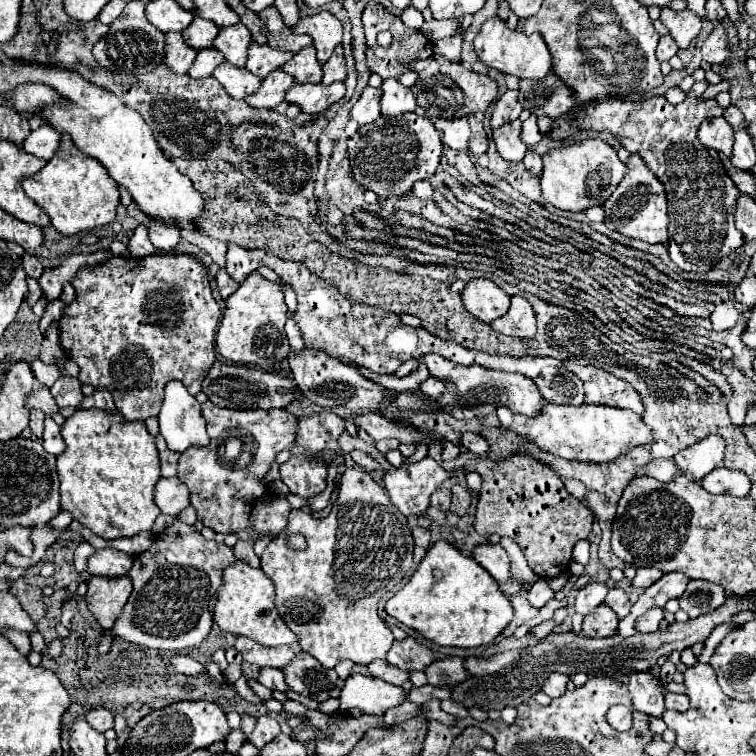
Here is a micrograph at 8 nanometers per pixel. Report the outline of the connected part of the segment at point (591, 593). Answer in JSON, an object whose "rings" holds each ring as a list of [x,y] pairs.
{"rings":[[[589,582],[587,586],[583,586],[583,588],[577,592],[577,596],[575,596],[575,610],[577,610],[579,614],[583,614],[583,616],[589,614],[589,612],[593,612],[593,608],[599,606],[599,604],[605,600],[607,592],[609,592],[607,584]]]}

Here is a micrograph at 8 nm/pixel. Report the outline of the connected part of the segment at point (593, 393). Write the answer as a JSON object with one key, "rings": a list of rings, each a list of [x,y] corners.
{"rings":[[[571,364],[569,368],[571,368],[571,372],[575,372],[583,380],[587,404],[605,404],[605,406],[615,406],[615,408],[629,408],[639,416],[643,414],[641,398],[629,382],[625,382],[625,380],[605,372],[605,370],[593,368],[593,366]]]}

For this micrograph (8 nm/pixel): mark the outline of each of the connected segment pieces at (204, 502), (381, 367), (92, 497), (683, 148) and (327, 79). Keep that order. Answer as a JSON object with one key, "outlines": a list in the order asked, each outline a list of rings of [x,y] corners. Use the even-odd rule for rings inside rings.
{"outlines":[[[[211,400],[203,404],[203,418],[207,422],[209,444],[207,446],[189,446],[181,452],[177,478],[187,484],[191,492],[191,504],[197,510],[197,516],[205,526],[211,526],[217,532],[237,532],[241,540],[257,540],[261,534],[271,532],[273,536],[281,534],[287,516],[291,512],[285,496],[271,492],[269,484],[263,482],[275,456],[295,442],[297,418],[285,408],[271,410],[229,410],[219,408]],[[239,438],[239,454],[227,454],[227,440]]],[[[233,244],[229,246],[229,250],[227,250],[227,272],[233,280],[242,283],[259,266],[269,266],[285,284],[293,286],[293,290],[297,294],[297,302],[299,302],[293,320],[301,328],[303,340],[309,346],[321,348],[323,352],[327,352],[333,358],[353,362],[353,364],[369,368],[371,372],[377,372],[377,374],[393,374],[405,360],[421,358],[429,352],[435,352],[435,354],[439,354],[439,356],[443,356],[455,364],[461,364],[461,366],[479,364],[479,366],[491,368],[491,370],[519,372],[519,374],[529,376],[529,378],[535,378],[543,366],[563,366],[555,358],[491,356],[485,352],[461,348],[453,342],[445,342],[445,340],[429,334],[427,330],[415,330],[415,328],[409,328],[409,326],[397,322],[393,312],[385,312],[377,306],[359,304],[359,302],[353,302],[353,300],[341,296],[341,292],[333,284],[329,284],[327,280],[313,274],[301,262],[281,260],[269,250],[245,250],[241,246],[233,246]]],[[[79,408],[61,426],[61,436],[67,444],[65,452],[57,456],[57,472],[61,480],[61,510],[91,528],[105,540],[131,538],[143,530],[151,530],[161,510],[157,510],[153,488],[159,474],[159,452],[155,438],[147,432],[143,422],[129,422],[119,412],[93,412]]],[[[651,96],[641,102],[625,102],[619,98],[609,98],[607,102],[595,102],[593,106],[589,106],[585,110],[585,114],[579,116],[577,120],[571,120],[571,114],[573,112],[569,112],[561,118],[555,118],[551,138],[565,140],[571,136],[575,126],[577,128],[593,128],[599,132],[607,128],[613,136],[617,136],[621,140],[621,144],[631,154],[639,152],[643,156],[643,160],[649,164],[649,168],[653,168],[655,176],[663,182],[667,198],[669,198],[669,218],[671,218],[671,222],[669,222],[669,256],[679,270],[693,270],[693,272],[703,274],[709,268],[713,268],[717,264],[717,260],[725,258],[727,254],[731,254],[733,250],[737,250],[743,244],[743,236],[735,228],[735,200],[739,196],[737,186],[727,176],[727,172],[719,160],[719,154],[711,148],[705,148],[705,146],[701,148],[701,142],[697,138],[699,124],[705,118],[723,114],[723,108],[715,102],[715,98],[711,98],[711,100],[687,98],[681,104],[669,104],[665,96]]],[[[339,44],[333,52],[333,56],[323,64],[323,80],[325,84],[333,84],[337,80],[345,80],[345,56],[343,46]]]]}

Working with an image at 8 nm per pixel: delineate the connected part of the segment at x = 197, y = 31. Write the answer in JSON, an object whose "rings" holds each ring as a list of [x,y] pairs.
{"rings":[[[195,16],[195,20],[189,24],[189,28],[183,32],[183,38],[185,42],[195,48],[195,50],[201,50],[201,48],[209,48],[213,46],[215,38],[219,34],[219,28],[217,24],[213,24],[211,20],[205,20],[201,16]]]}

